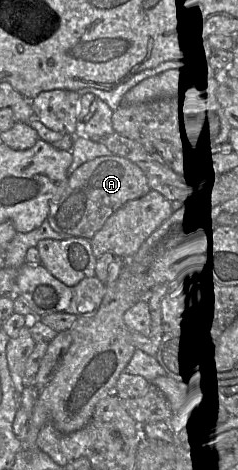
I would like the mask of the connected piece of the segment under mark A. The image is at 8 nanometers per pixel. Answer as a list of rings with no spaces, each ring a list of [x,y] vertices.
[[[115,154],[97,157],[72,172],[65,191],[50,207],[47,220],[56,232],[91,239],[114,211],[149,190],[146,176],[132,161]]]

